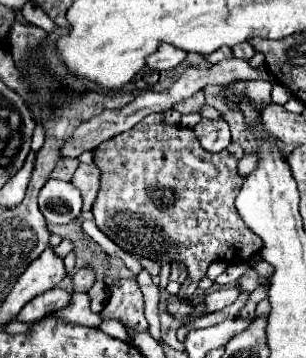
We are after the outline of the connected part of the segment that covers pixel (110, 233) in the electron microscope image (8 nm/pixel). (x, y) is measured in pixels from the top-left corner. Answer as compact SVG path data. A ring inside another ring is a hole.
M159 113L147 115L133 129L103 141L103 145L93 151L93 161L101 171L99 195L93 203L95 223L111 241L131 255L147 257L157 263L183 263L187 267L187 279L179 289L179 297L187 299L193 295L211 263L249 263L263 247L259 239L237 221L235 197L243 185L243 177L237 177L237 163L243 155L237 143L231 143L223 153L205 153L191 129L167 125Z

